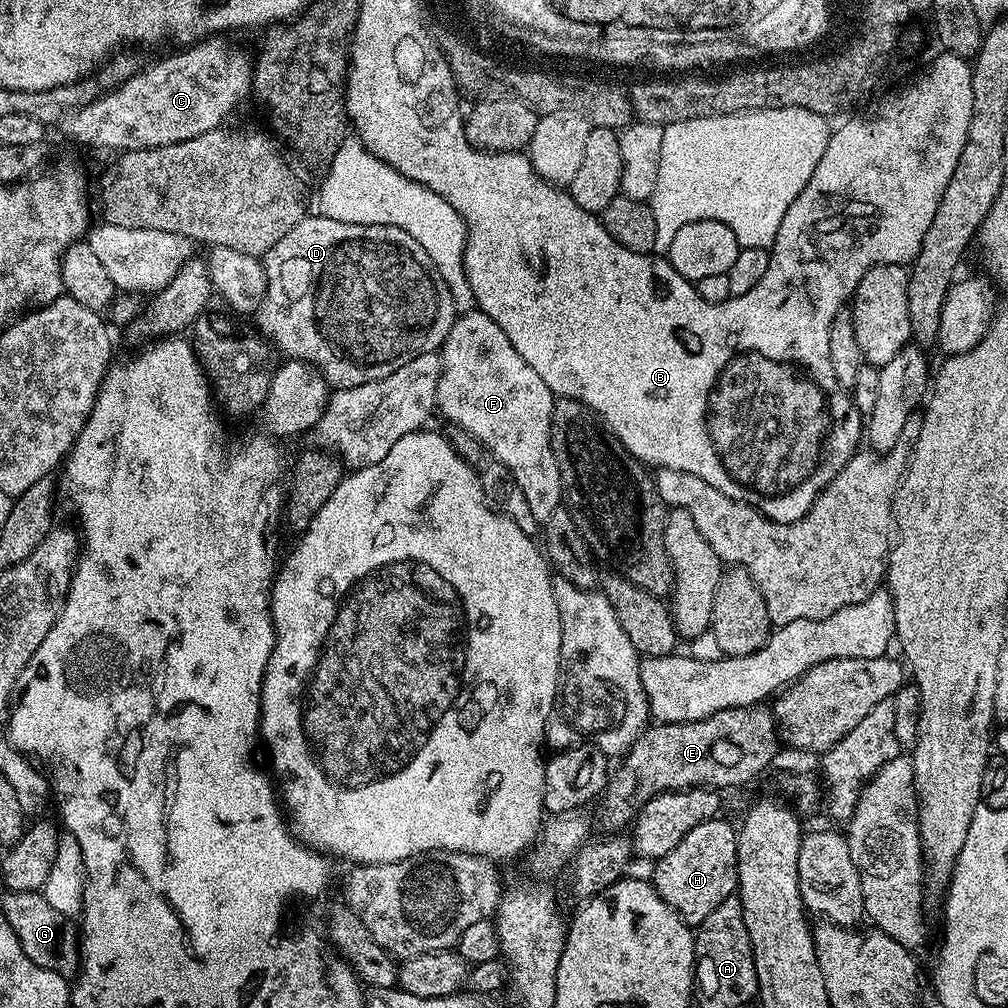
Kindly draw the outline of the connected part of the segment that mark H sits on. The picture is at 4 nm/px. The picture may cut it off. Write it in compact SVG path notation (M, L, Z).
M724 818L707 820L694 826L694 830L690 830L690 834L670 850L670 854L655 861L653 868L656 869L650 875L650 882L685 924L700 925L720 903L726 902L726 898L737 891L737 835L737 829L733 825L731 828Z

